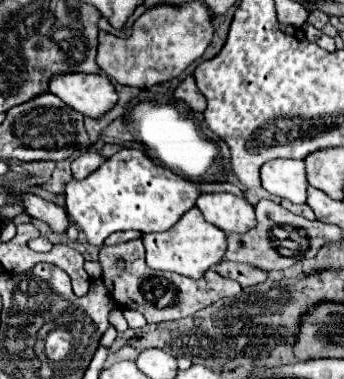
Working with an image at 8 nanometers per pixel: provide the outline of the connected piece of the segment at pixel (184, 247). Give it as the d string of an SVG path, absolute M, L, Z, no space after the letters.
M193 206L189 212L181 216L181 220L167 232L159 234L145 234L143 244L147 250L147 264L153 270L169 270L177 272L181 276L189 276L199 280L205 276L205 272L213 266L217 266L225 258L227 250L227 236L217 226L209 224L197 206Z

